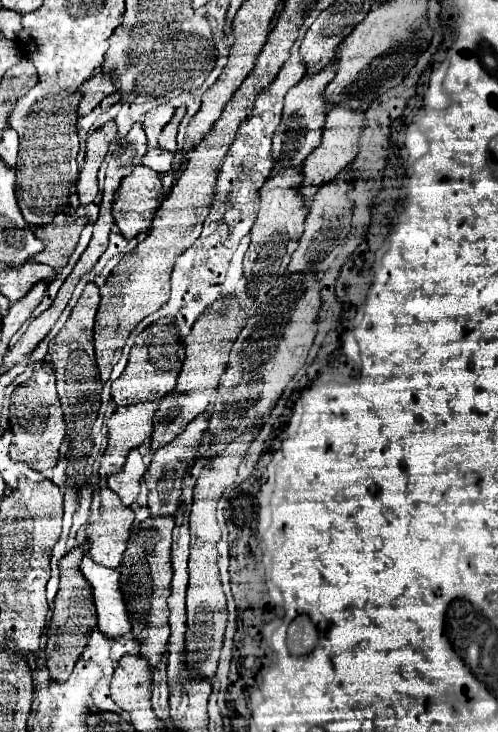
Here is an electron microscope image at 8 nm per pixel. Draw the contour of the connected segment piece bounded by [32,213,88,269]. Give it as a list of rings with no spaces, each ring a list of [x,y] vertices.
[[[58,213],[52,223],[32,227],[32,233],[44,241],[44,251],[36,253],[32,261],[50,265],[54,269],[62,269],[74,251],[80,231],[86,225],[86,217],[76,217],[76,215],[66,215]]]

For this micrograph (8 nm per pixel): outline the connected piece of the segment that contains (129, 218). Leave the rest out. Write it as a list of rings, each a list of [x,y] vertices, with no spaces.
[[[136,165],[134,171],[124,177],[120,181],[120,187],[114,191],[114,203],[112,203],[112,215],[114,215],[114,221],[120,229],[120,233],[126,237],[126,239],[132,239],[136,237],[140,231],[148,233],[150,227],[152,227],[152,217],[162,201],[162,195],[160,195],[160,187],[162,187],[162,181],[160,181],[160,175],[144,165]]]

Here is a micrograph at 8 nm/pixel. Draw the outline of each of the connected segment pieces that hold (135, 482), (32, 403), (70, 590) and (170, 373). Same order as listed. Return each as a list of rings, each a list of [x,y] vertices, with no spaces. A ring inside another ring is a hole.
[[[130,449],[130,453],[126,455],[126,463],[122,467],[120,473],[108,475],[106,483],[108,487],[118,493],[118,497],[122,499],[122,503],[126,507],[130,507],[140,491],[140,479],[144,475],[144,463],[142,463],[142,455],[138,453],[138,449]]]
[[[36,365],[32,379],[24,385],[16,385],[10,395],[10,431],[12,431],[12,445],[10,457],[14,461],[24,461],[32,469],[44,471],[56,465],[60,457],[58,449],[66,435],[66,421],[60,407],[60,399],[54,385],[54,369],[52,365]]]
[[[72,549],[68,551],[58,567],[60,567],[60,589],[54,599],[54,615],[48,625],[48,643],[50,645],[50,655],[46,659],[46,667],[50,671],[50,679],[64,683],[66,677],[70,677],[74,663],[78,661],[90,633],[96,629],[96,613],[94,613],[94,601],[90,593],[90,585],[86,585],[86,579],[82,573],[78,573],[78,561],[84,557],[82,549]]]
[[[180,339],[174,345],[134,345],[128,355],[128,365],[122,375],[112,383],[112,401],[116,405],[134,405],[142,401],[158,401],[170,389],[182,367],[182,343]]]

